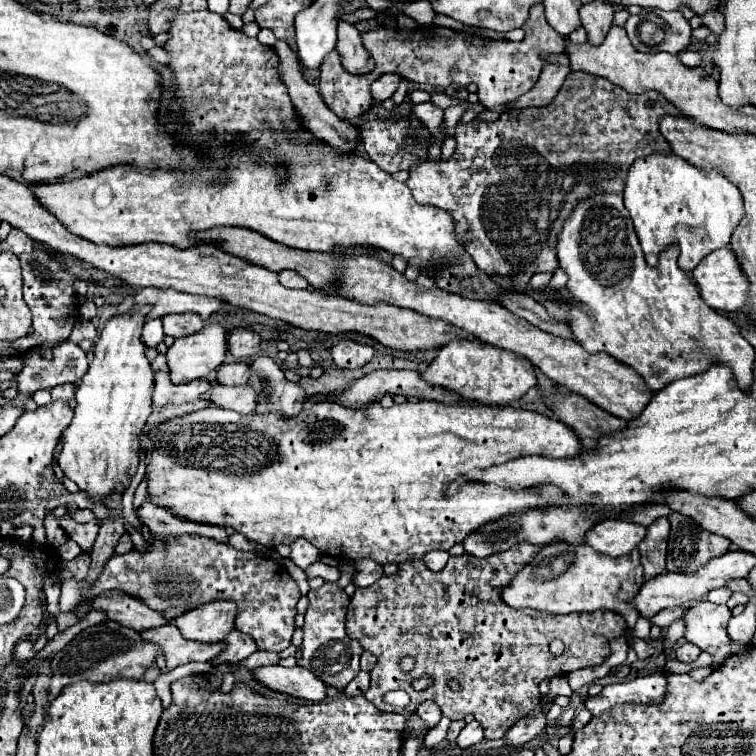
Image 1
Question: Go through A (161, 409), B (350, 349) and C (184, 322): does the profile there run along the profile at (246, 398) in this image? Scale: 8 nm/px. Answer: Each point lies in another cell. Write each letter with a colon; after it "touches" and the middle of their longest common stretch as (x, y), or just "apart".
A: touches (205, 392)
B: apart
C: apart

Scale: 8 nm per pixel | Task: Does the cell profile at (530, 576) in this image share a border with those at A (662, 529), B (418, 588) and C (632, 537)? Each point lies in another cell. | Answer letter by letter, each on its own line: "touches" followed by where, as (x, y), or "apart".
A: touches (642, 564)
B: touches (548, 611)
C: touches (606, 553)

